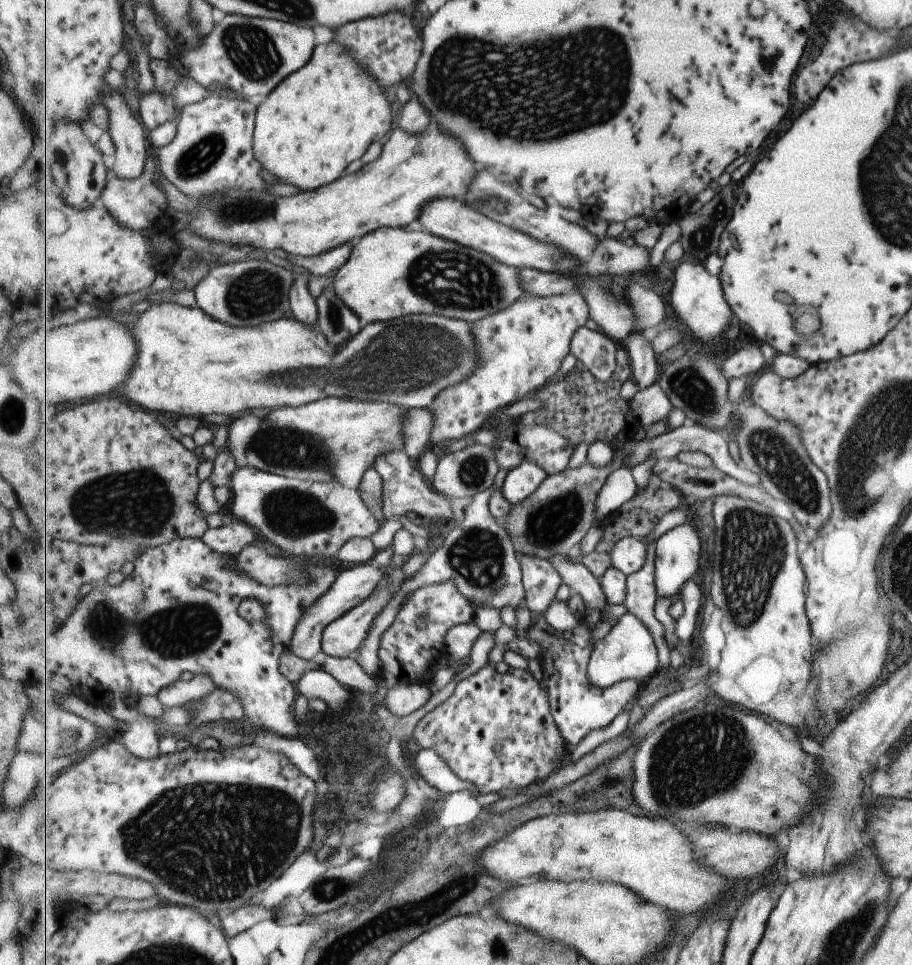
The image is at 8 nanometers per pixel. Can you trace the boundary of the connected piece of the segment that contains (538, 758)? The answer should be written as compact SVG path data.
M502 661L500 663L485 664L484 667L481 667L476 673L459 681L455 686L453 694L448 699L420 718L413 731L414 742L417 744L419 750L435 750L445 761L445 764L447 764L461 780L470 782L481 794L492 795L499 792L499 790L505 790L505 788L513 788L516 794L519 791L526 790L533 785L544 782L566 764L564 761L567 758L570 747L563 739L563 736L561 736L561 732L559 732L559 728L557 728L555 720L553 720L551 706L549 706L549 696L550 693L548 689L543 689L543 686L535 680L535 676L533 676L528 669L511 667Z

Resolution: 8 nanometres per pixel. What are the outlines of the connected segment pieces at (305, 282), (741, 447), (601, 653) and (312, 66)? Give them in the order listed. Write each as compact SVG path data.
M296 274L292 289L290 290L290 303L293 316L310 325L318 324L320 312L318 311L317 298L309 292L309 276Z
M741 404L737 408L740 425L736 442L741 458L741 466L747 467L761 477L762 488L777 500L783 500L801 524L808 536L818 533L820 526L830 516L829 482L804 449L804 436L799 423L777 420L767 414L759 405Z
M626 612L610 632L599 639L590 657L588 668L590 681L595 687L610 687L624 680L646 680L647 676L661 670L657 643L640 618Z
M329 41L325 44L320 44L315 47L314 55L311 57L309 63L307 63L303 70L299 72L293 72L289 75L289 78L279 84L279 86L271 93L269 99L265 103L258 105L258 111L256 112L256 129L254 132L254 155L256 159L267 169L269 172L279 178L281 183L292 184L303 190L315 190L323 184L329 184L329 182L335 182L337 178L341 178L341 174L345 172L345 166L349 166L351 162L355 160L361 160L363 154L367 152L367 148L373 144L373 142L379 142L391 128L393 128L393 108L391 103L387 100L385 92L381 93L382 86L378 83L378 80L368 73L365 67L360 65L360 62L356 59L356 56L350 51L349 47L338 43L337 41Z

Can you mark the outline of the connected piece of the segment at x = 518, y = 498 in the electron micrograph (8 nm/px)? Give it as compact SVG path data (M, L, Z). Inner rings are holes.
M523 462L509 470L502 486L502 493L512 506L525 502L542 486L548 472L538 464Z

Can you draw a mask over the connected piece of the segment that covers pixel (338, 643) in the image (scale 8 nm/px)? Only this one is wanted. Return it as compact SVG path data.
M397 570L390 579L379 583L377 588L371 593L371 596L368 596L361 604L352 608L341 618L328 624L322 636L322 647L325 654L335 658L355 657L361 651L364 640L369 636L370 628L373 626L373 620L393 600L393 596L401 590L401 586L403 586L403 582L406 579L403 577L401 570Z

